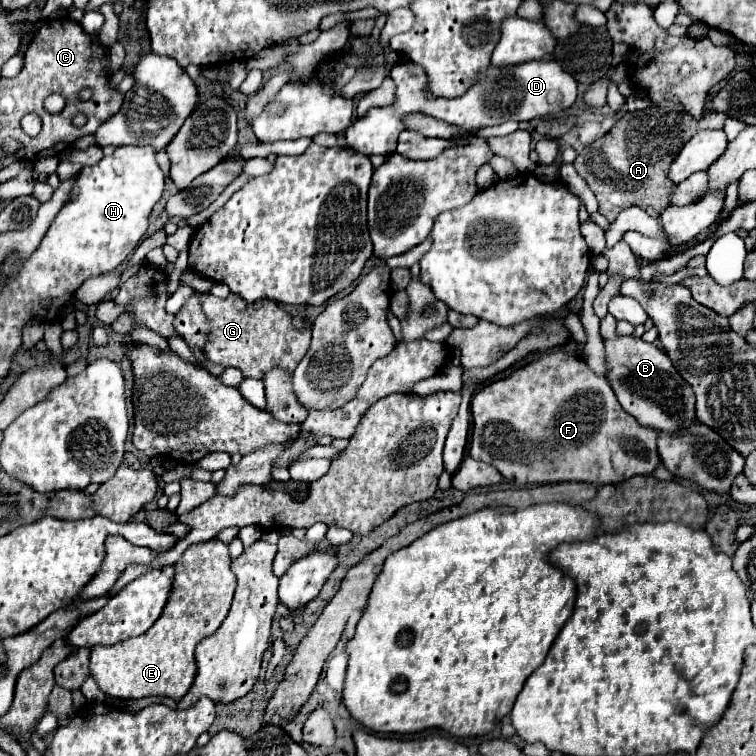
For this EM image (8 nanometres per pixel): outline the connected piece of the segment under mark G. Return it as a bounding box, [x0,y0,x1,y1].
[198,293,312,379]

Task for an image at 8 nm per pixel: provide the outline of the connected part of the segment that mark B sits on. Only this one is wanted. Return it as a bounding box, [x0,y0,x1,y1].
[600,313,696,435]

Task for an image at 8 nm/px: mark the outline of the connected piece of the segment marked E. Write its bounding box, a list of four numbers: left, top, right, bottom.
[90,541,236,701]

